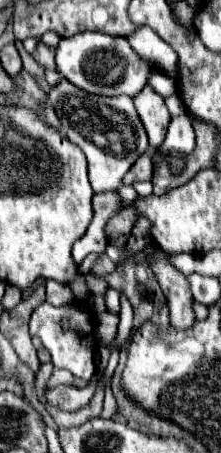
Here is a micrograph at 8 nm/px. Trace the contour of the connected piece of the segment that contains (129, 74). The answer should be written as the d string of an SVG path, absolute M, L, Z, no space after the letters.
M82 32L70 38L62 38L54 54L56 70L74 86L100 96L120 96L126 94L134 98L146 84L152 74L148 60L140 58L126 38L114 38L102 32Z

